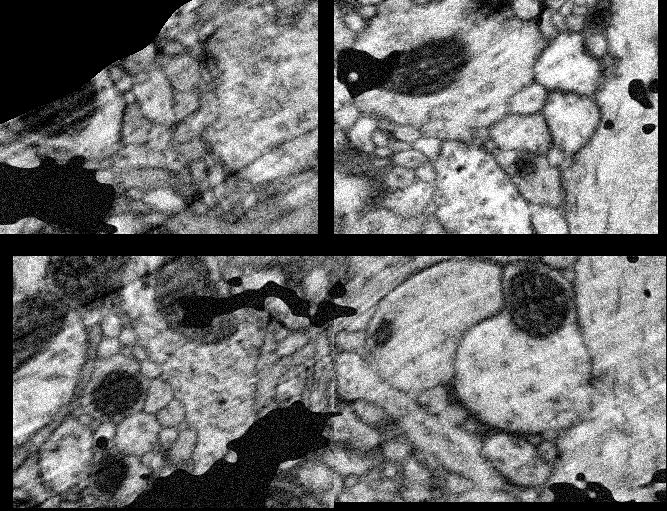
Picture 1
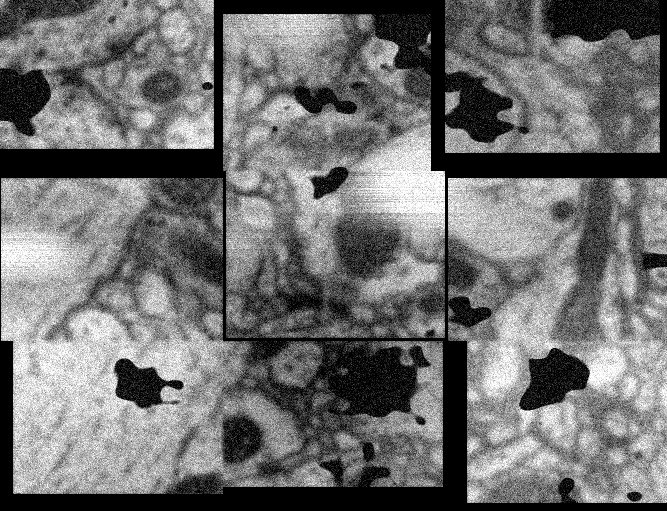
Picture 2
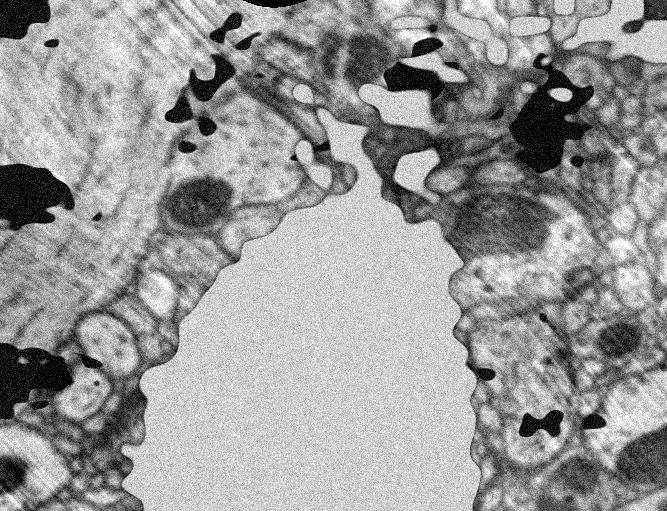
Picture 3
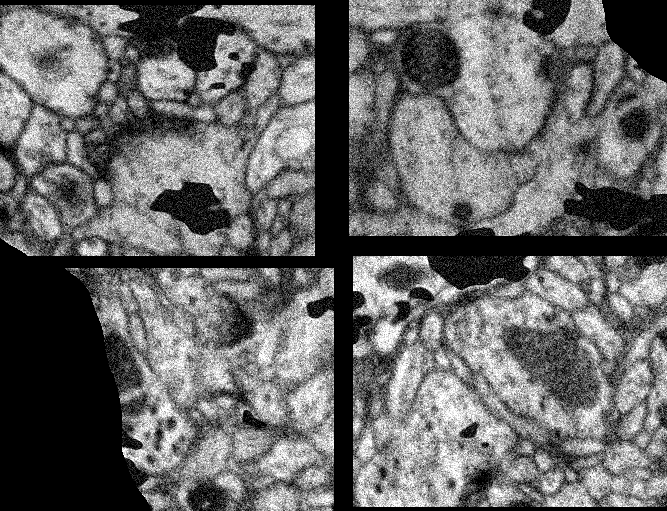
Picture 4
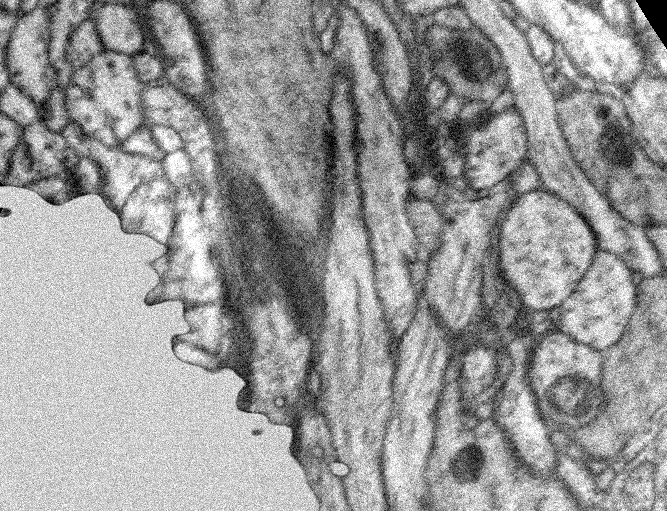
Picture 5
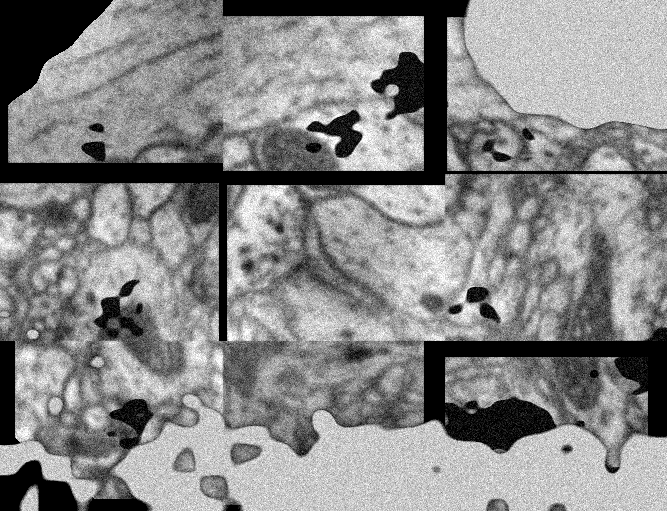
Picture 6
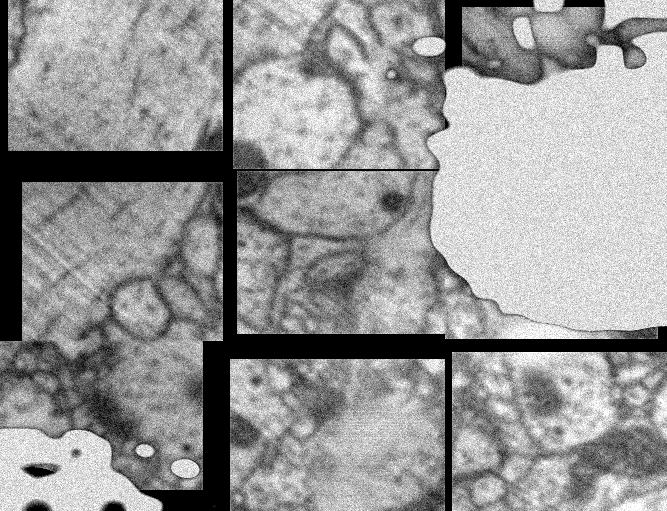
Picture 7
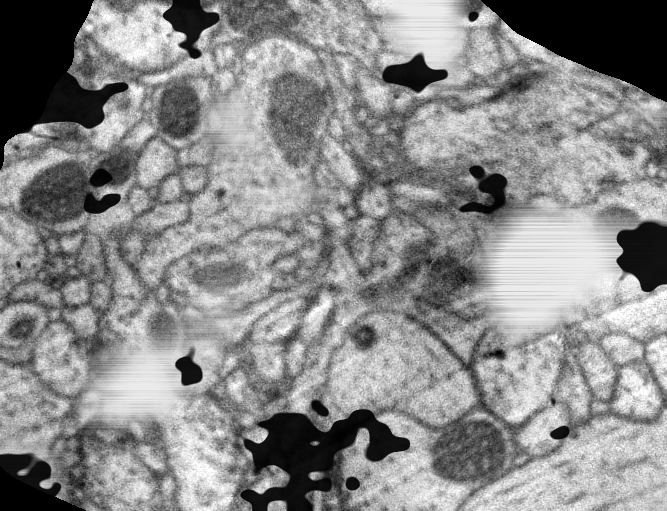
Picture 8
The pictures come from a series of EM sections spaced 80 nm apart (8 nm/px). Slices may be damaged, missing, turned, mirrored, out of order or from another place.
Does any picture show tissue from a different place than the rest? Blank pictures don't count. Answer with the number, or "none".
5

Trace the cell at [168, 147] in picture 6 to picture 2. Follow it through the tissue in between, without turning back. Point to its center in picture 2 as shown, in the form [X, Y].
[100, 339]

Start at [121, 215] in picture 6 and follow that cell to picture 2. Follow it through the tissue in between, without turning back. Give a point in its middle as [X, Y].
[301, 358]

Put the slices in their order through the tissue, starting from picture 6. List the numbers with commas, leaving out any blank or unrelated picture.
6, 1, 8, 7, 4, 3, 2

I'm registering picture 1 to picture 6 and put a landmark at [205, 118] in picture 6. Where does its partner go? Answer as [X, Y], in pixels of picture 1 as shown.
[592, 200]

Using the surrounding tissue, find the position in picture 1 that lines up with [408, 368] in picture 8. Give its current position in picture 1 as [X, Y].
[434, 303]

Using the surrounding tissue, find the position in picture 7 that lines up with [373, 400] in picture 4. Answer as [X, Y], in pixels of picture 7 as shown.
[480, 392]

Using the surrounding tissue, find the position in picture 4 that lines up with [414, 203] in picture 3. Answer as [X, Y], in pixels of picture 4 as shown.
[540, 285]

